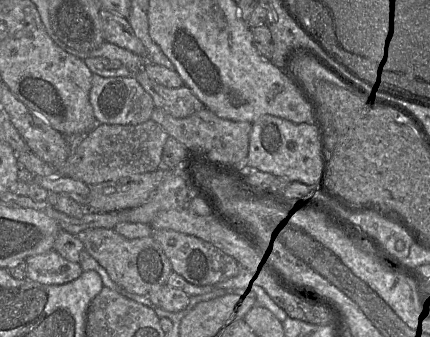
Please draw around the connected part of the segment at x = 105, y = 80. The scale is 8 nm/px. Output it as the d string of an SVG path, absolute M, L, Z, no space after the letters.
M93 74L89 100L97 123L104 124L141 124L151 119L155 108L152 97L143 89L134 74L127 77Z

